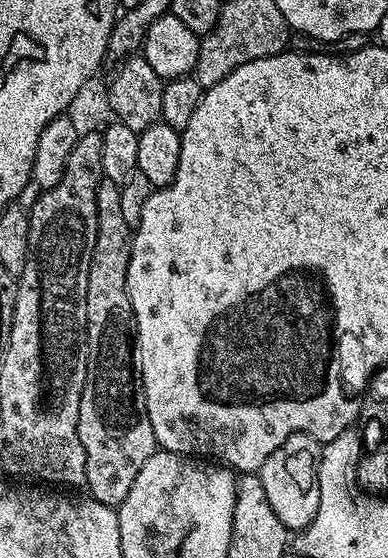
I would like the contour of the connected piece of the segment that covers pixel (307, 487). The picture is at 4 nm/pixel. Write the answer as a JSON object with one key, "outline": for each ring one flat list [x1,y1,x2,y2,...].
{"outline":[[298,431,296,435,290,435,280,447,273,449,273,453,265,457,265,465,261,465,257,472,269,506,273,508,273,513,277,513,277,521,281,521,288,532,303,531,311,524,313,517,317,517,317,505,321,505,319,462,322,452,322,443]]}

